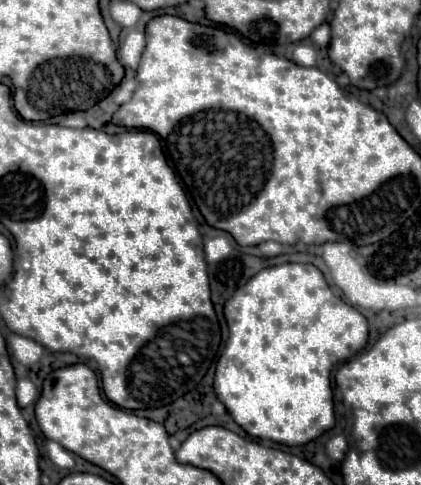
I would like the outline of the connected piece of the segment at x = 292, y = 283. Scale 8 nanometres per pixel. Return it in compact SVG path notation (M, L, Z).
M284 263L266 267L240 287L224 305L230 337L218 359L214 391L232 419L252 437L282 445L304 445L334 427L334 399L330 371L336 363L354 357L368 341L366 317L336 297L314 265Z

